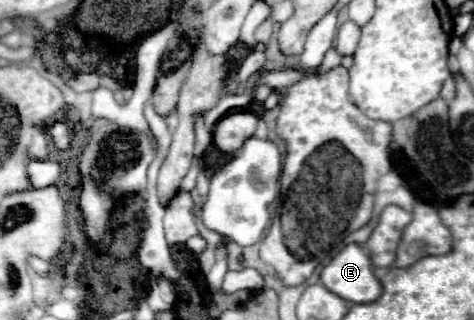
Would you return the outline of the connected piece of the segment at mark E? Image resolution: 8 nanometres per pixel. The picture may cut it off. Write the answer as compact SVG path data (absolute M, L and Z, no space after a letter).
M347 244L321 270L321 284L353 304L369 304L381 296L381 284L373 276L369 254L359 244Z

